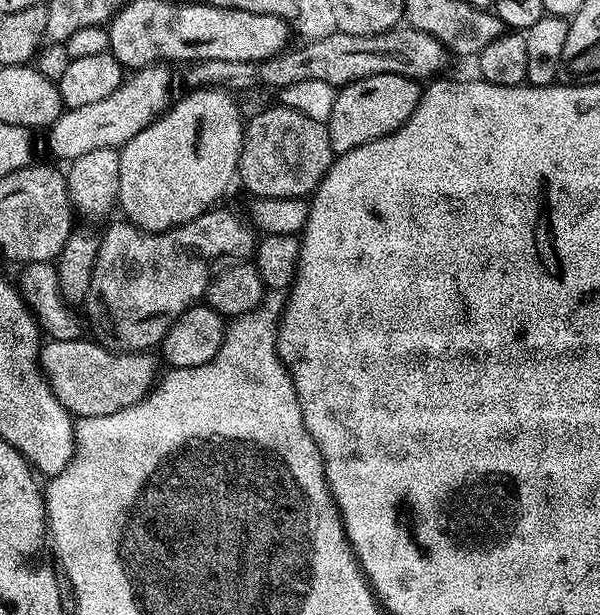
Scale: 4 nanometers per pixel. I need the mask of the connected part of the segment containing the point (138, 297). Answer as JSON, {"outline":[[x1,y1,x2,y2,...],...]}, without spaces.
{"outline":[[211,207,206,212,201,213,196,219,192,219,183,225,177,225,171,229,160,230,159,233,150,233,141,229,138,225,131,225,125,219,118,219,115,225,110,225,104,229,102,233,102,242,100,243,100,251,96,259,96,267,92,271,92,283,90,284,90,295,85,302,84,308,95,317,102,325,110,328,110,333,119,341,117,344,126,351,150,351,155,347,161,346,166,332,170,330,176,323,176,319,180,319,180,315,184,315,184,311,188,311,192,306,199,304,206,296,206,288,212,280,212,272,210,273,210,264,217,257,234,257,230,259,250,259,256,252,256,235,249,220,242,221,242,217,238,213,233,213,230,209,222,209,223,207]]}

